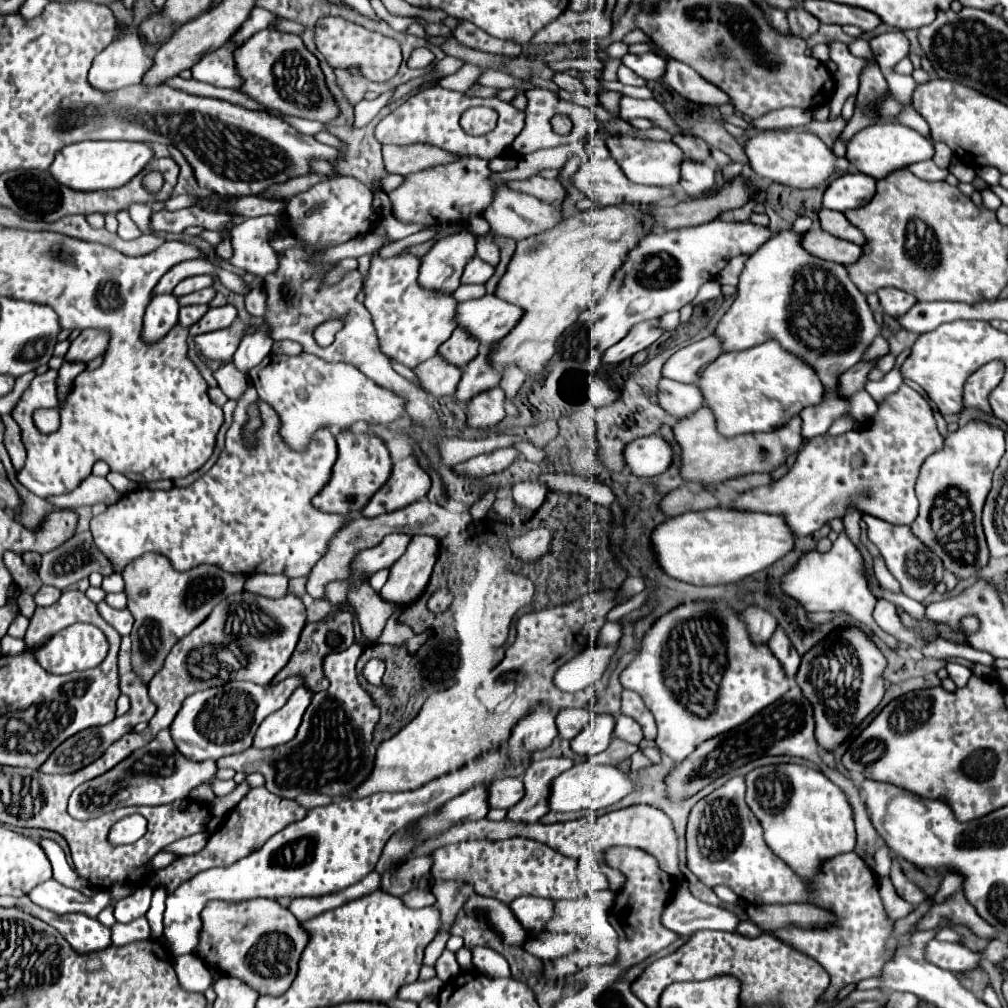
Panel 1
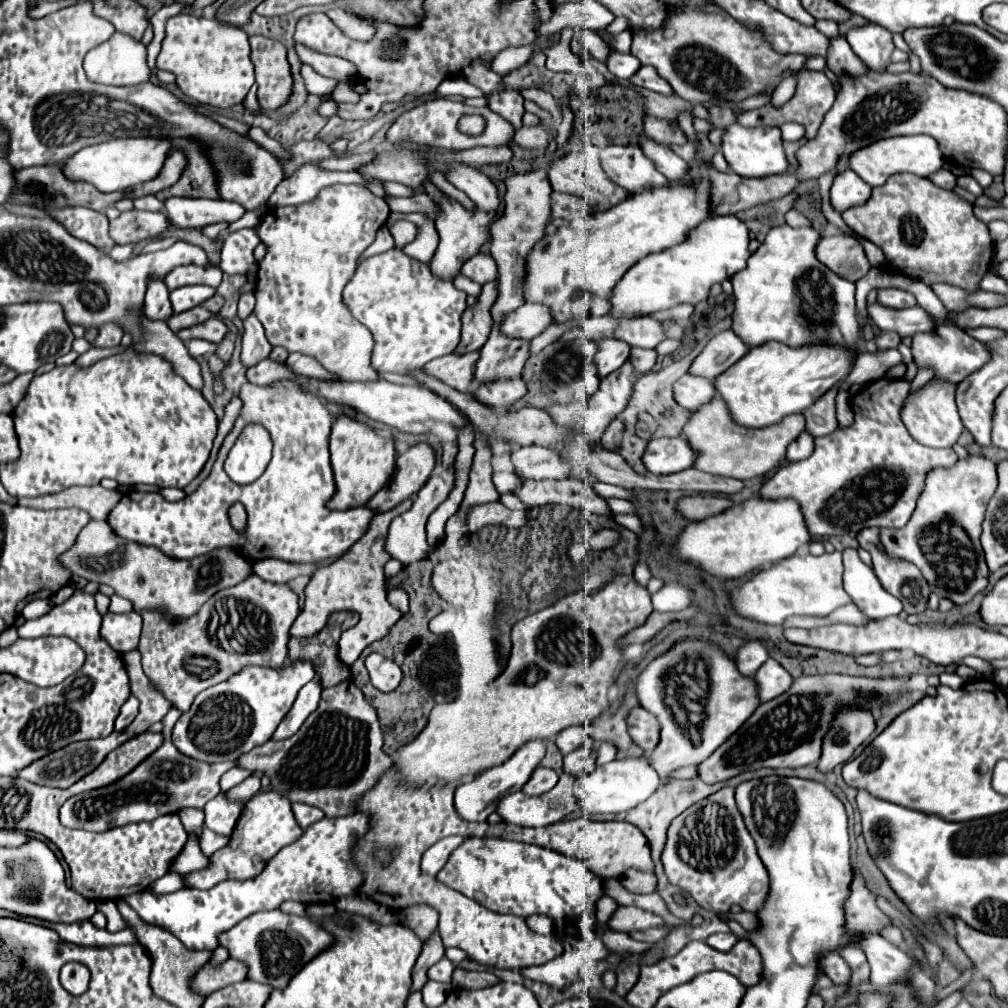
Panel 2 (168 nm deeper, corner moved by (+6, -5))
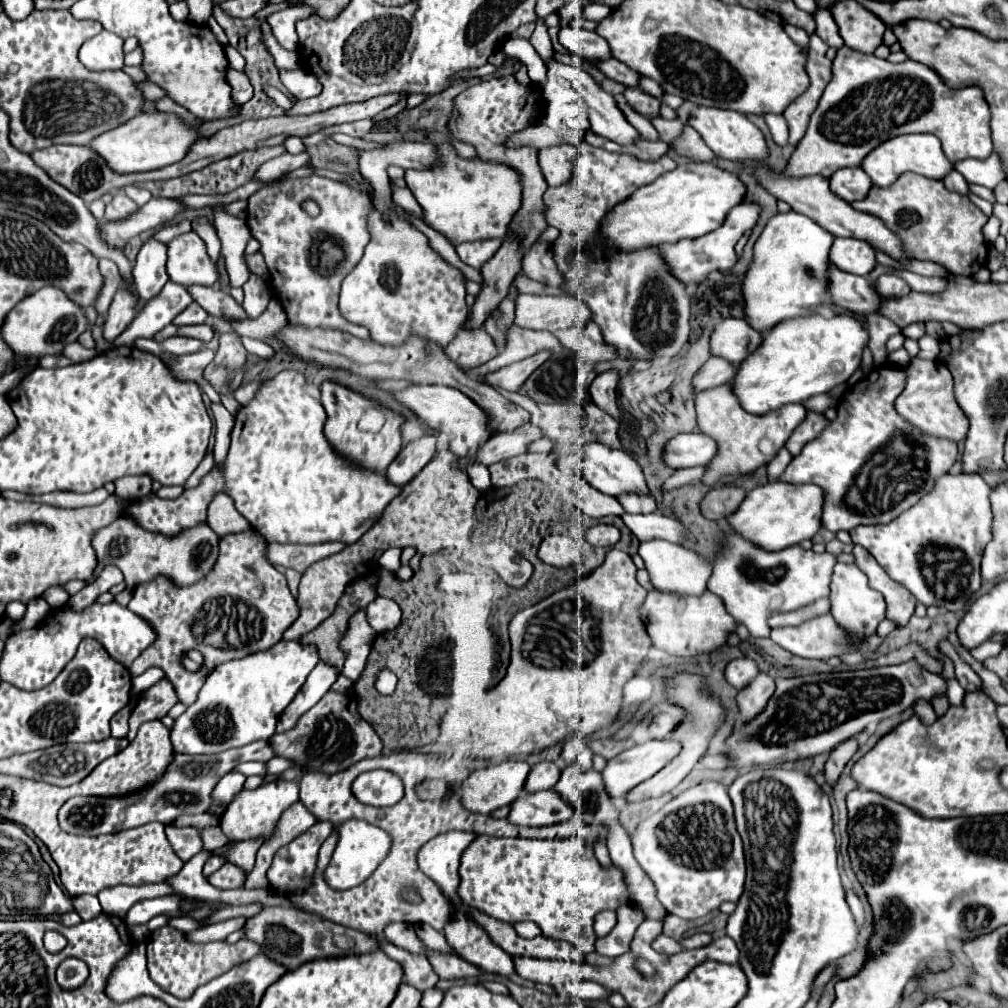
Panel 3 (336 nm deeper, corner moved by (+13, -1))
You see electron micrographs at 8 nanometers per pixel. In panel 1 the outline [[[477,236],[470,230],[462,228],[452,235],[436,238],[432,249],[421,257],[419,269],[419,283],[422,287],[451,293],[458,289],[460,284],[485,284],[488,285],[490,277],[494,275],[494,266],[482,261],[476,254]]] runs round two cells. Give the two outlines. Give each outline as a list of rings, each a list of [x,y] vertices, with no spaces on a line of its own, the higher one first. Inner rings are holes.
[[[466,228],[436,238],[432,249],[421,257],[418,276],[420,285],[426,289],[453,294],[461,284],[466,264],[477,255],[477,238]]]
[[[476,255],[472,257],[466,268],[464,268],[463,275],[461,277],[461,284],[485,284],[488,285],[490,277],[494,275],[494,266],[486,261],[482,261]]]

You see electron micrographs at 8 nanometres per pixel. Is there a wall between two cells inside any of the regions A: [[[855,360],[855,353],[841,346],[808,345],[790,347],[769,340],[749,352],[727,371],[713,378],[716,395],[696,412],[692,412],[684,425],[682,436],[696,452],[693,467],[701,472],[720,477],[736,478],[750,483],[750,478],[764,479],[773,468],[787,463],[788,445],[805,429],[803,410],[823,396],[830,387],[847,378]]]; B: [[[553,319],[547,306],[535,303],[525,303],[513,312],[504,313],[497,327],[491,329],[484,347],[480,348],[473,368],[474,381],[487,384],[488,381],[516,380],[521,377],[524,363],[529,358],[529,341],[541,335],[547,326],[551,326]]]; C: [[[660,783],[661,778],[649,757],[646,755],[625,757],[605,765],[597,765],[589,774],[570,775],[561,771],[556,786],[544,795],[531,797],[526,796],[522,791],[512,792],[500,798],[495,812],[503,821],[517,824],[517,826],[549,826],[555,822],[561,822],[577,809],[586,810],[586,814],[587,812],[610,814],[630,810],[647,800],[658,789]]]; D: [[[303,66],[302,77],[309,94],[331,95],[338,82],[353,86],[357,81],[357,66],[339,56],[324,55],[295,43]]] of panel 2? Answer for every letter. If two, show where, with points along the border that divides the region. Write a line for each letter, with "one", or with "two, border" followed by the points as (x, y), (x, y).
A: two, border (716, 392), (725, 404), (730, 418), (744, 427), (769, 426), (792, 413), (802, 413)
B: two, border (497, 327), (509, 337), (528, 341)
C: two, border (575, 775), (572, 794), (579, 808)
D: two, border (303, 64), (306, 63), (320, 74), (332, 77), (337, 82)

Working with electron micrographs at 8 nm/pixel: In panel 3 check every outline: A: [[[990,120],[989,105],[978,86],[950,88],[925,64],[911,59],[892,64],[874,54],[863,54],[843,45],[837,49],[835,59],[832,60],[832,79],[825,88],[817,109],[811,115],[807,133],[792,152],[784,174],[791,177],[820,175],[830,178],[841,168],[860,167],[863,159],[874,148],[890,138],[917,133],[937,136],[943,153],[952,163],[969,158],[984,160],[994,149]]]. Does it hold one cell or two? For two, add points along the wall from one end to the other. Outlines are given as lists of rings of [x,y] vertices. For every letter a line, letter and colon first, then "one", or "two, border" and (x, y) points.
A: one

